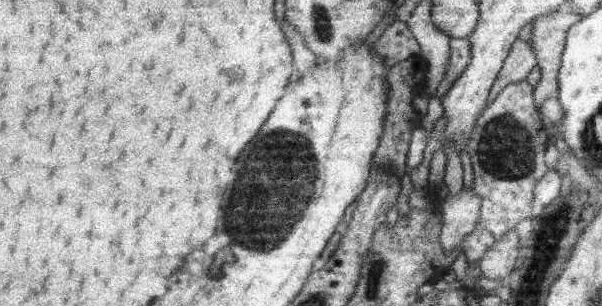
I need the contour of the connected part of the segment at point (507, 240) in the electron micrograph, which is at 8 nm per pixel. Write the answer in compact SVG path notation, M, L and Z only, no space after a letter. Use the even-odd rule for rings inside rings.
M512 229L503 239L499 239L480 261L484 277L506 281L511 274L519 272L517 261L523 255L519 251L519 243L521 239L515 229Z

